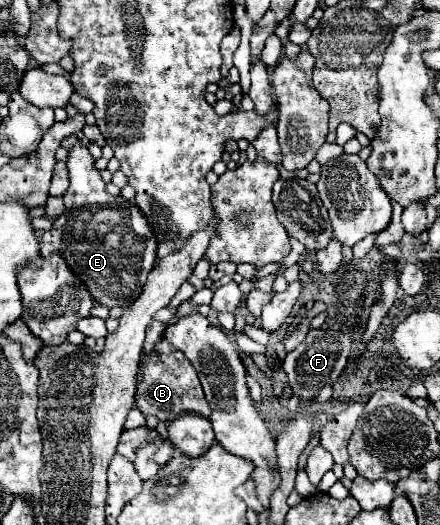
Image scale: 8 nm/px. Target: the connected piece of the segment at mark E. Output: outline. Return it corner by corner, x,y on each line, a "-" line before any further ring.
78,143
68,149
66,169
70,187
62,197
64,213
54,221
50,231
40,231
40,255
50,257
52,251
64,253
68,267
88,285
92,297
102,305
130,305
140,295
146,275
154,267
158,243
152,237
152,229
148,229
148,221
144,221
136,205
124,201
120,195
112,197
106,193
88,147

